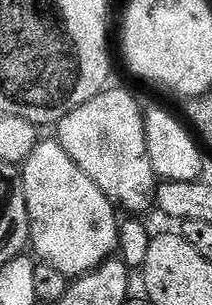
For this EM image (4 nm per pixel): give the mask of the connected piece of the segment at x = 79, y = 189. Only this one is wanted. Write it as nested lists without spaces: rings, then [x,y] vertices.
[[[36,141],[21,163],[27,230],[31,233],[31,246],[35,249],[39,262],[48,262],[62,274],[78,276],[94,269],[116,249],[120,219],[115,218],[116,207],[104,196],[101,188],[97,188],[97,184],[93,184],[93,180],[89,180],[89,176],[85,176],[85,172],[77,168],[77,164],[73,164],[73,160],[59,146],[58,141],[50,141]]]

